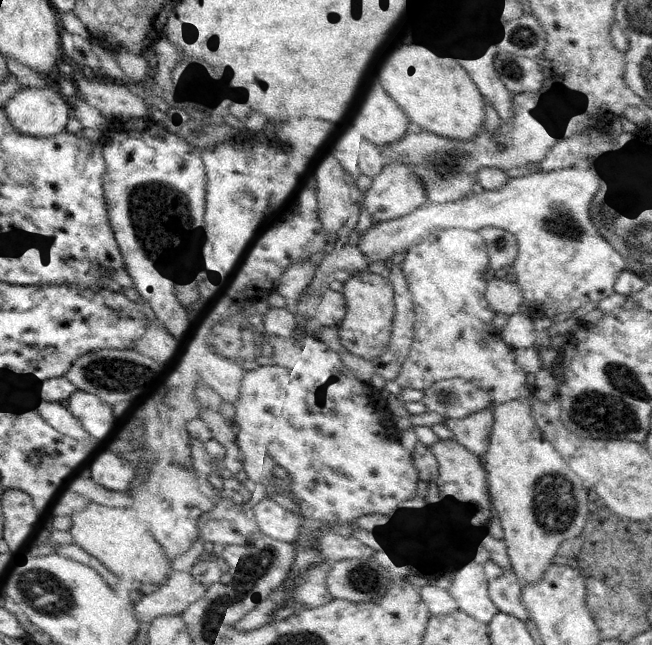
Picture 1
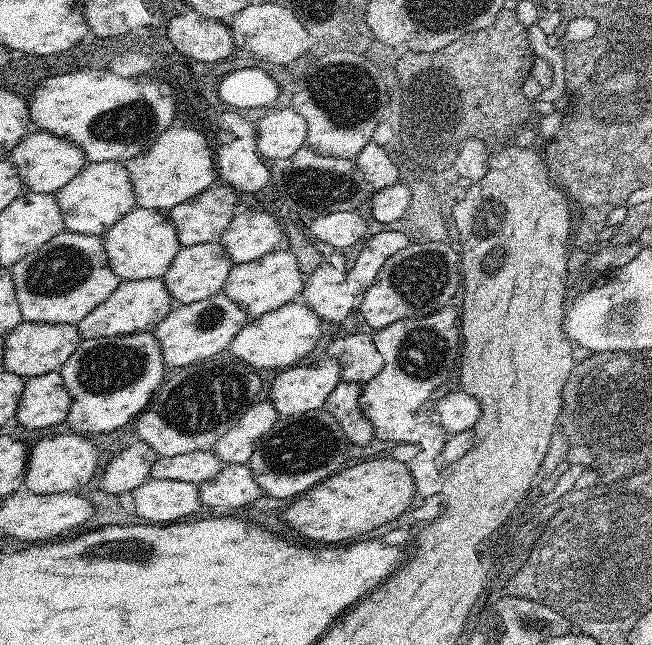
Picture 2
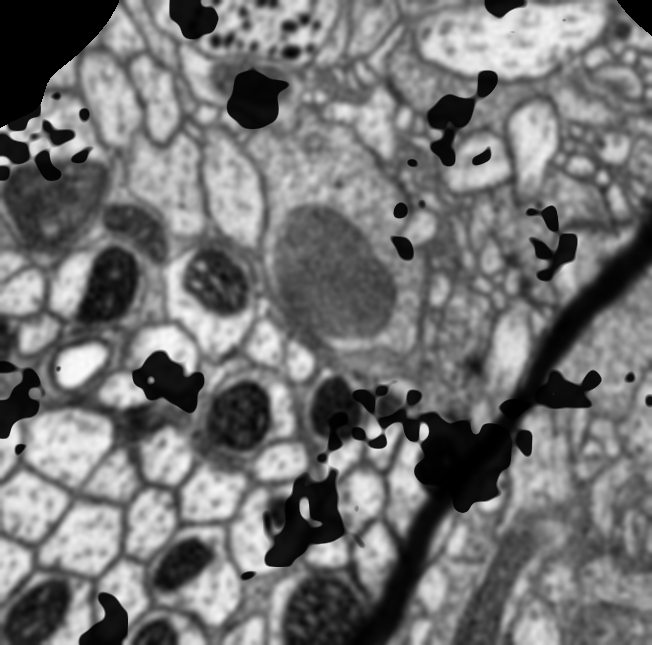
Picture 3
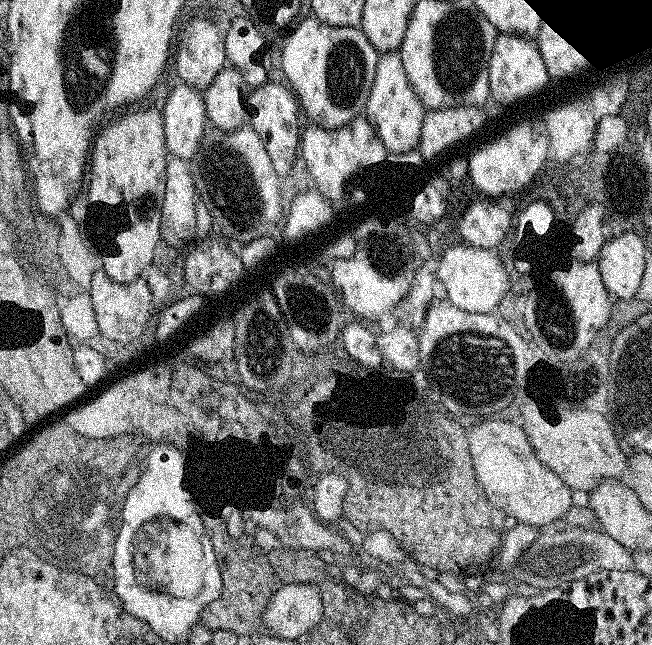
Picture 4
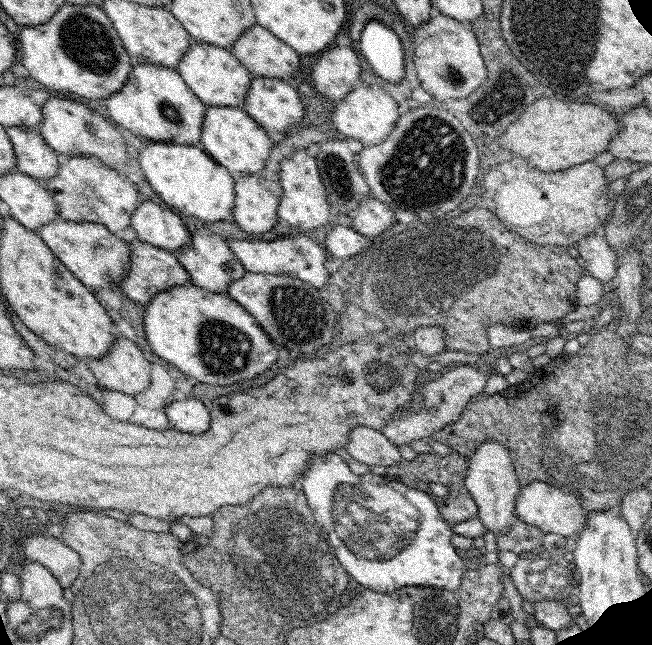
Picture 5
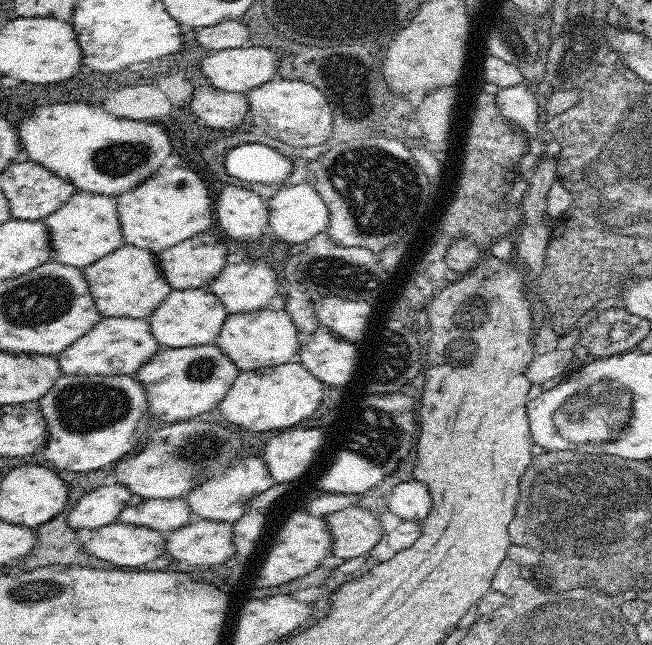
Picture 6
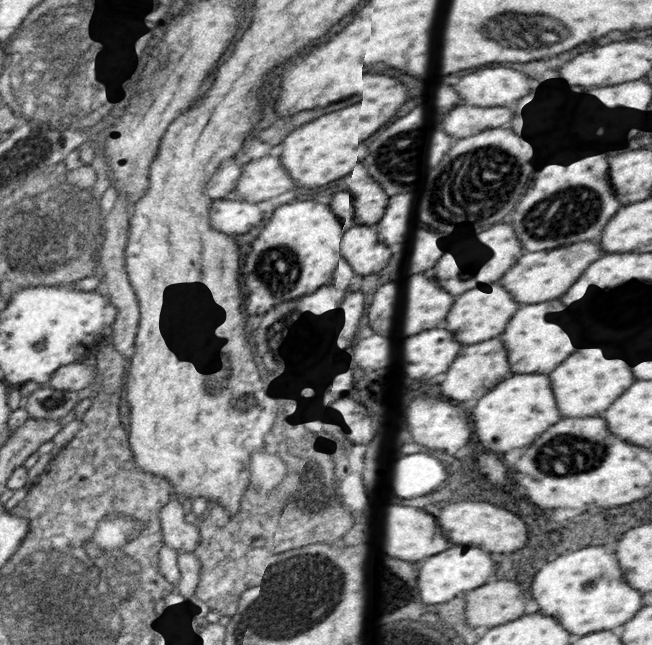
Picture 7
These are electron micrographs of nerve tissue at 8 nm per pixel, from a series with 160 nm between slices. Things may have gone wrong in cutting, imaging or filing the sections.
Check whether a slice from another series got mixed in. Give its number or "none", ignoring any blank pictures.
1

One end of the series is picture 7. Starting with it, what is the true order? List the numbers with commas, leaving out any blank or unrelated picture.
7, 2, 6, 5, 4, 3

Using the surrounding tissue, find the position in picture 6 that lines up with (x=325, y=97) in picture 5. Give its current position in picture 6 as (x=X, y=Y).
(x=252, y=233)

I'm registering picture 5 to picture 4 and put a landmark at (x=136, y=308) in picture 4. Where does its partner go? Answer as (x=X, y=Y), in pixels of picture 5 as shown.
(x=124, y=346)

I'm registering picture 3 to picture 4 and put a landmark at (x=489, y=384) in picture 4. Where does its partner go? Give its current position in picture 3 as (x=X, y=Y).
(x=209, y=261)

